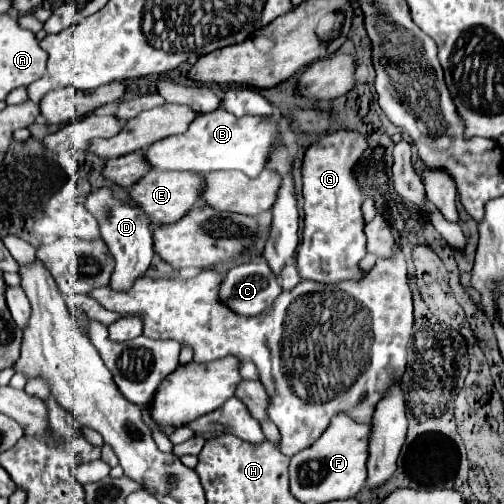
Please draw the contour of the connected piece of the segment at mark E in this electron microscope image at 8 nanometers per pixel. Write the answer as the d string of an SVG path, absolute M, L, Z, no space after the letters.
M150 170L146 176L142 176L136 184L130 186L128 194L138 204L138 208L150 218L150 222L156 226L156 224L178 222L198 202L200 190L202 190L202 176L196 176L190 172Z

